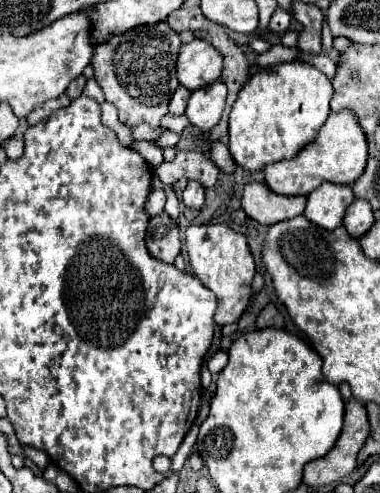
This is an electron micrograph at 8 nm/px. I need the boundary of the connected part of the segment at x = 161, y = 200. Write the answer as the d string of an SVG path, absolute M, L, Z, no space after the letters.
M151 190L147 202L145 202L145 210L149 212L149 216L157 216L163 212L165 206L165 192L163 190Z

